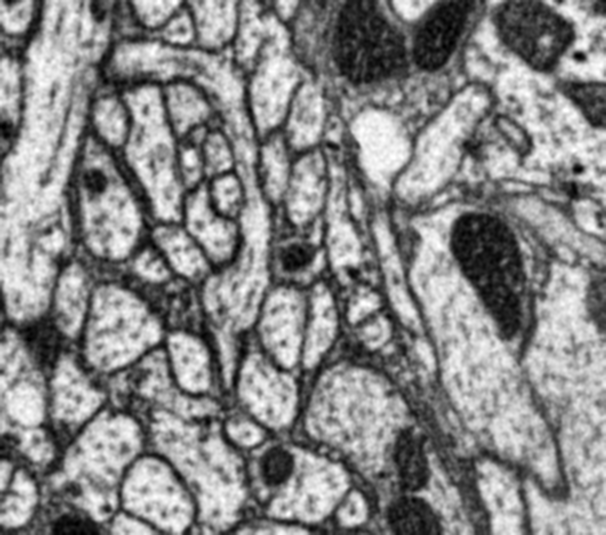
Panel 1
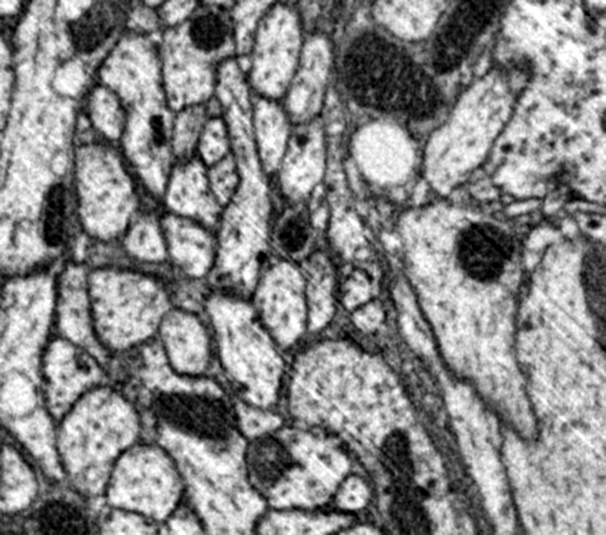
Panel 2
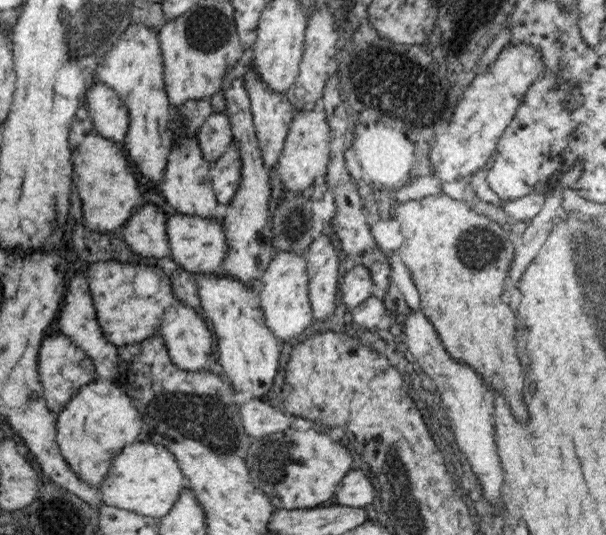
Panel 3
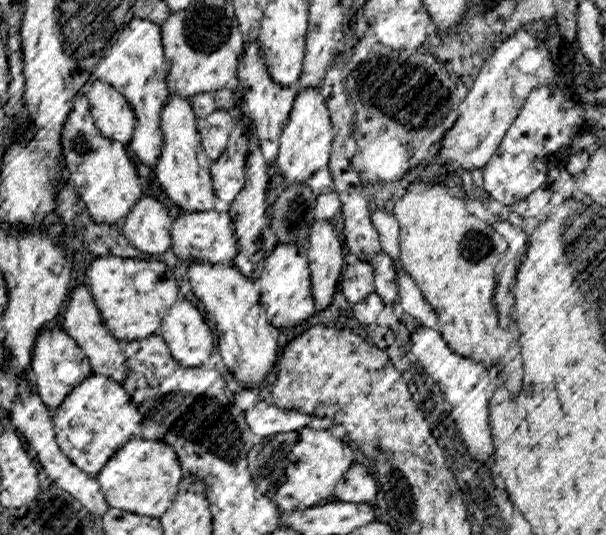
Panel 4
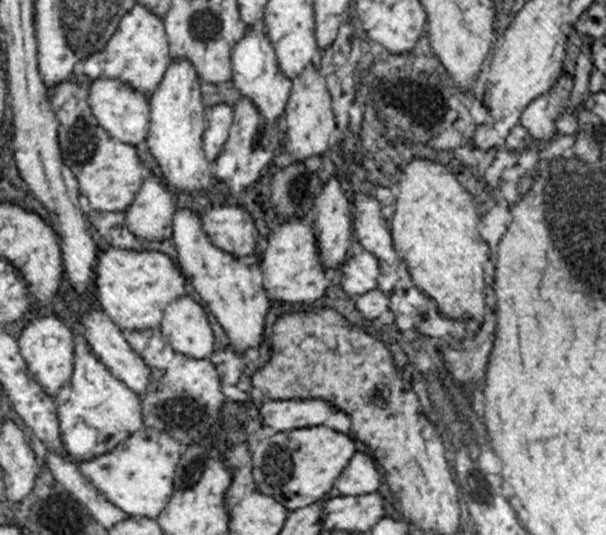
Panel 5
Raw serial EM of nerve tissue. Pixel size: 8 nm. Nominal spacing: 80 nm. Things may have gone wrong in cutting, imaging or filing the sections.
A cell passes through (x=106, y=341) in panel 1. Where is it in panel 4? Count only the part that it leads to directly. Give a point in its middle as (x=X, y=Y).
(x=133, y=295)

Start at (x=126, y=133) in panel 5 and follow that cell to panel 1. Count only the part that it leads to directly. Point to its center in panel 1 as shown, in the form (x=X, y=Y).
(x=110, y=119)

